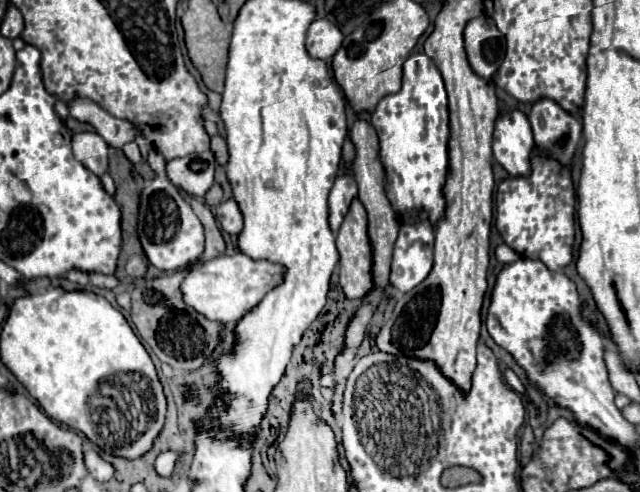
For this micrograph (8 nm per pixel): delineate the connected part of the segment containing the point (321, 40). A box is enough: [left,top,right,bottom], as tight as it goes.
[307,19,343,59]

